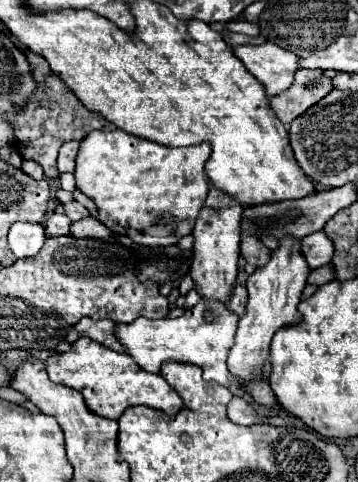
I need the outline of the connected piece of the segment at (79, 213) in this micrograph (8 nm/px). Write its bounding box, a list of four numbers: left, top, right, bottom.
[64,202,90,222]

